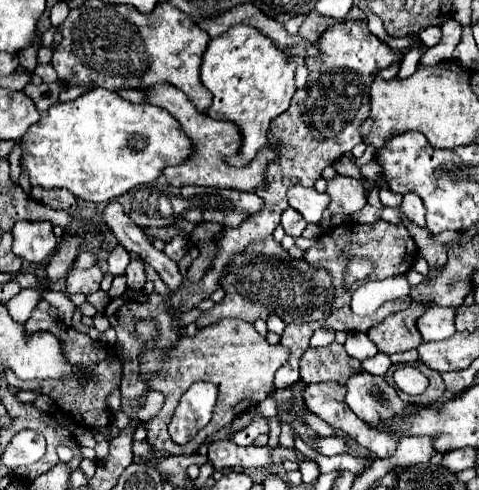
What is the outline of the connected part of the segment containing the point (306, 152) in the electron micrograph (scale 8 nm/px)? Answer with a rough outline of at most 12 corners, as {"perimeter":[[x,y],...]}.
{"perimeter":[[364,19],[320,35],[306,87],[272,119],[264,211],[218,243],[270,237],[292,185],[314,185],[362,141],[376,73],[394,51]]}

